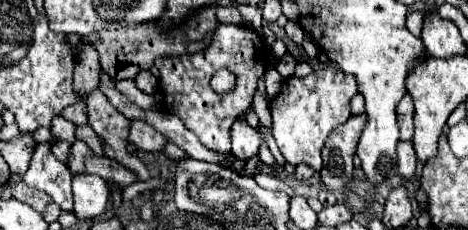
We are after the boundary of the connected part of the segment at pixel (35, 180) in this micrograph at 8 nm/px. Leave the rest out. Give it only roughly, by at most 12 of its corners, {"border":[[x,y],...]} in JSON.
{"border":[[48,145],[44,163],[30,163],[28,187],[74,211],[72,175]]}

